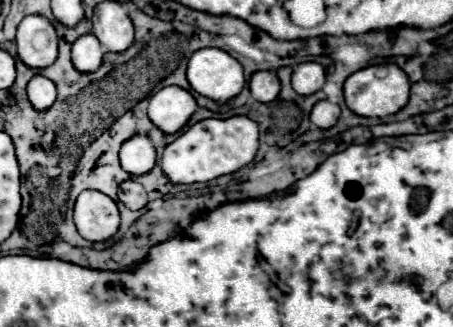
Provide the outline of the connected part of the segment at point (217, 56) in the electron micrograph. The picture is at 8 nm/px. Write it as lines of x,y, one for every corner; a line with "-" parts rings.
202,48
194,52
188,64
190,86
212,100
226,102
244,86
244,72
236,58
220,48

